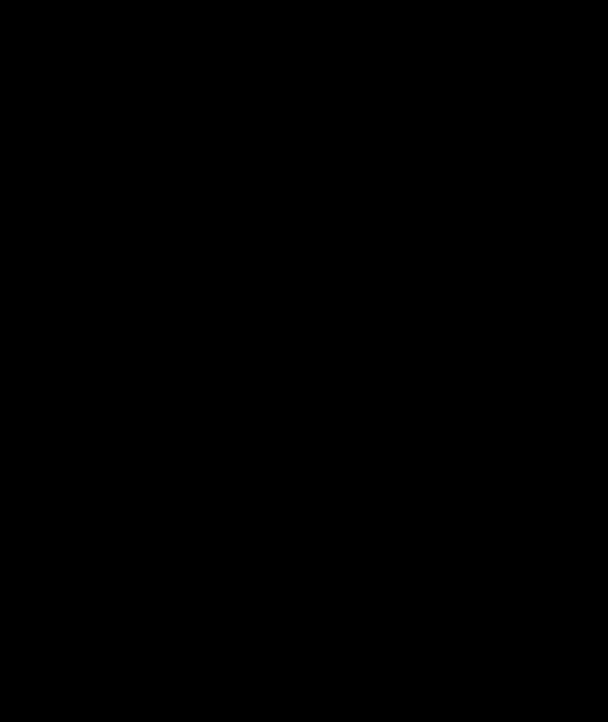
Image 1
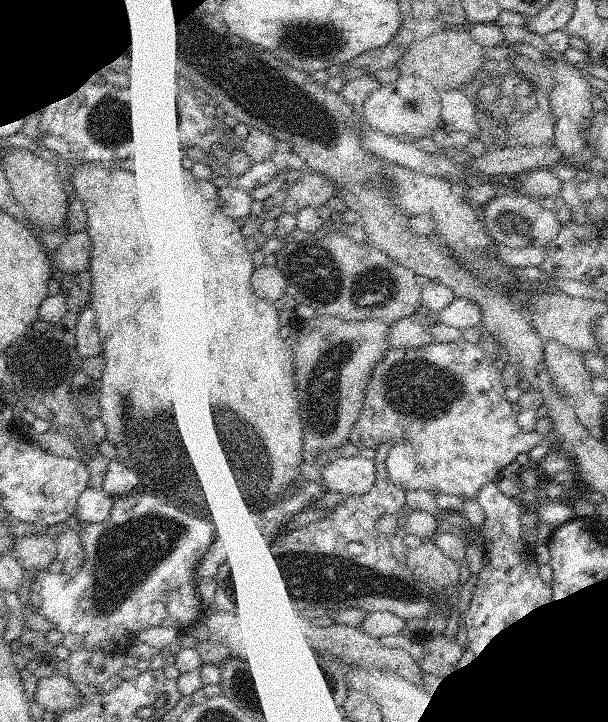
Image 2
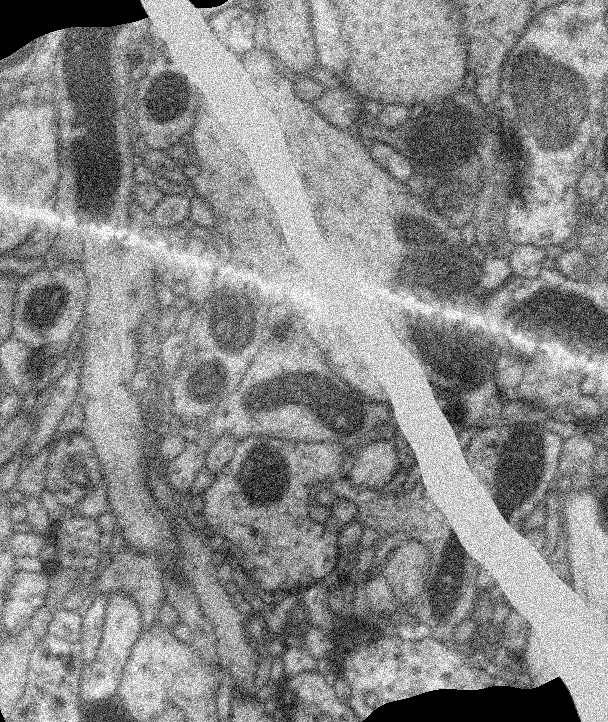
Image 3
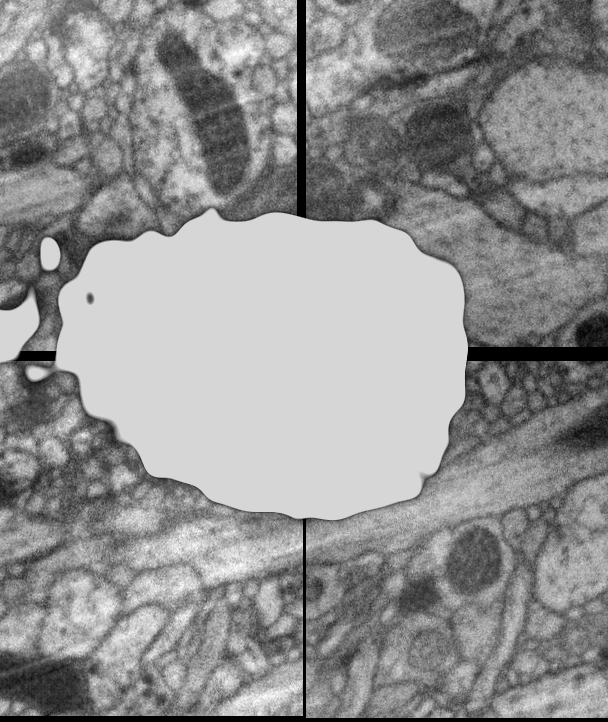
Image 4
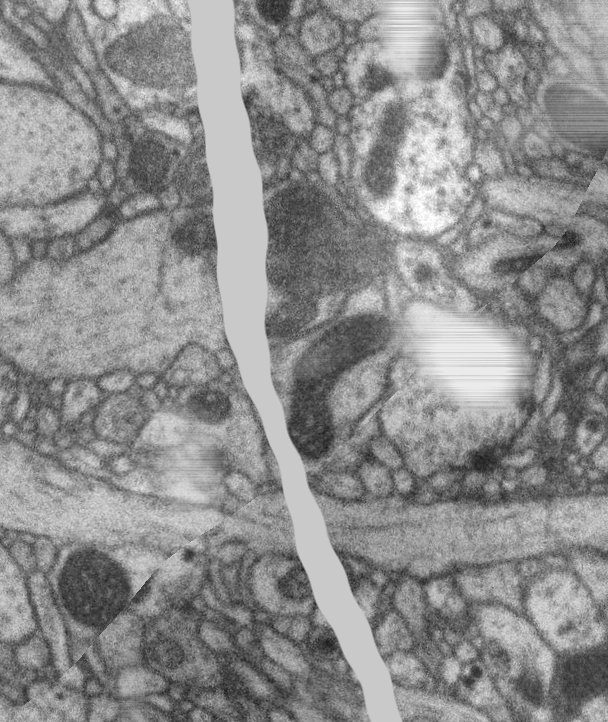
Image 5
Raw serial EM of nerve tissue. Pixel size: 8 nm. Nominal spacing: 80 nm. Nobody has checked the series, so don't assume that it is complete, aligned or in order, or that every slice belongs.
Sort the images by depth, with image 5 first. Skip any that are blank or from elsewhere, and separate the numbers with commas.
5, 4, 3, 2

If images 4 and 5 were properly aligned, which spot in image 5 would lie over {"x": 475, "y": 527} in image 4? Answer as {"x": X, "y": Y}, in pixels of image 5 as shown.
{"x": 87, "y": 552}

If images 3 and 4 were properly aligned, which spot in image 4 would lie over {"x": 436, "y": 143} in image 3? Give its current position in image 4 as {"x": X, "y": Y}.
{"x": 436, "y": 142}

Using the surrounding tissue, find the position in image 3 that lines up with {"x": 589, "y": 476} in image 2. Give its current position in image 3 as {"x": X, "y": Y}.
{"x": 247, "y": 666}

